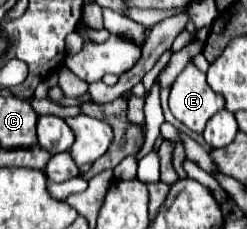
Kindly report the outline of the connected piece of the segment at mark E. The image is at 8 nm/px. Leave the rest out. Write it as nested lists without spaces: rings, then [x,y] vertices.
[[[193,61],[175,79],[169,95],[169,109],[175,119],[195,133],[203,133],[207,121],[225,107],[225,99],[215,93]]]

